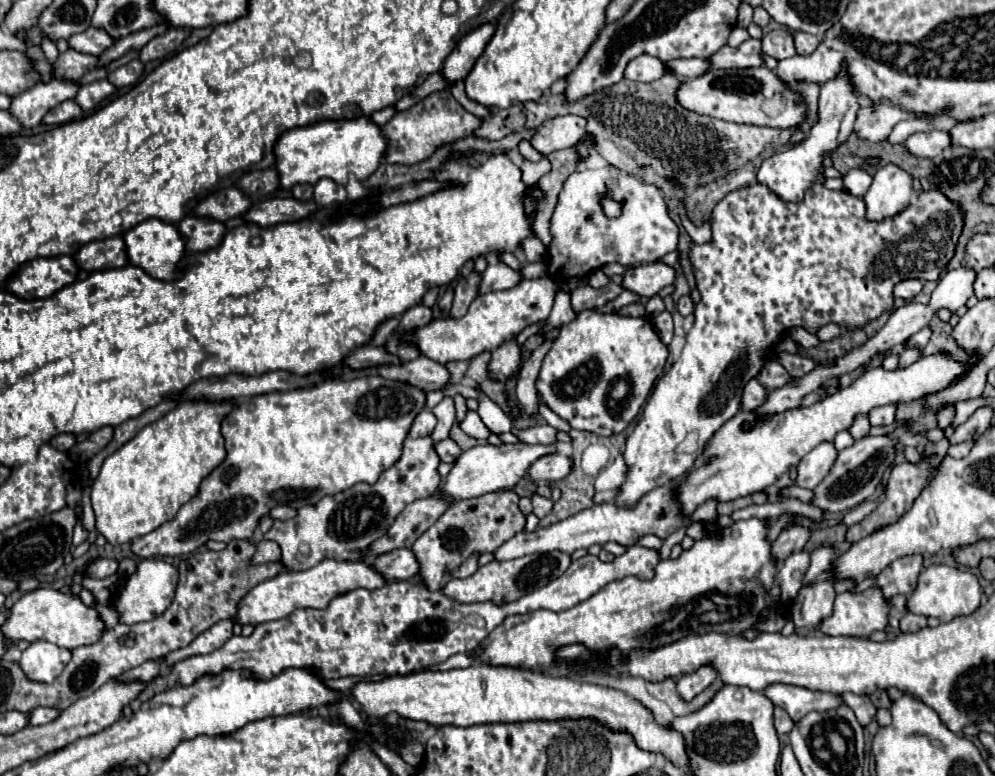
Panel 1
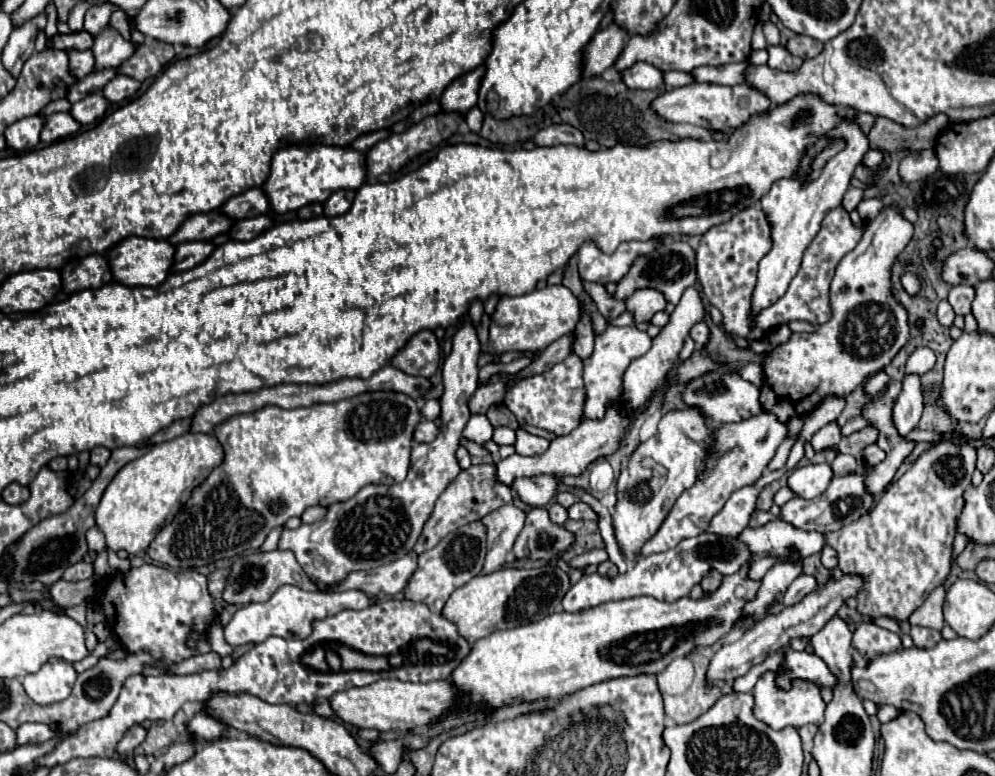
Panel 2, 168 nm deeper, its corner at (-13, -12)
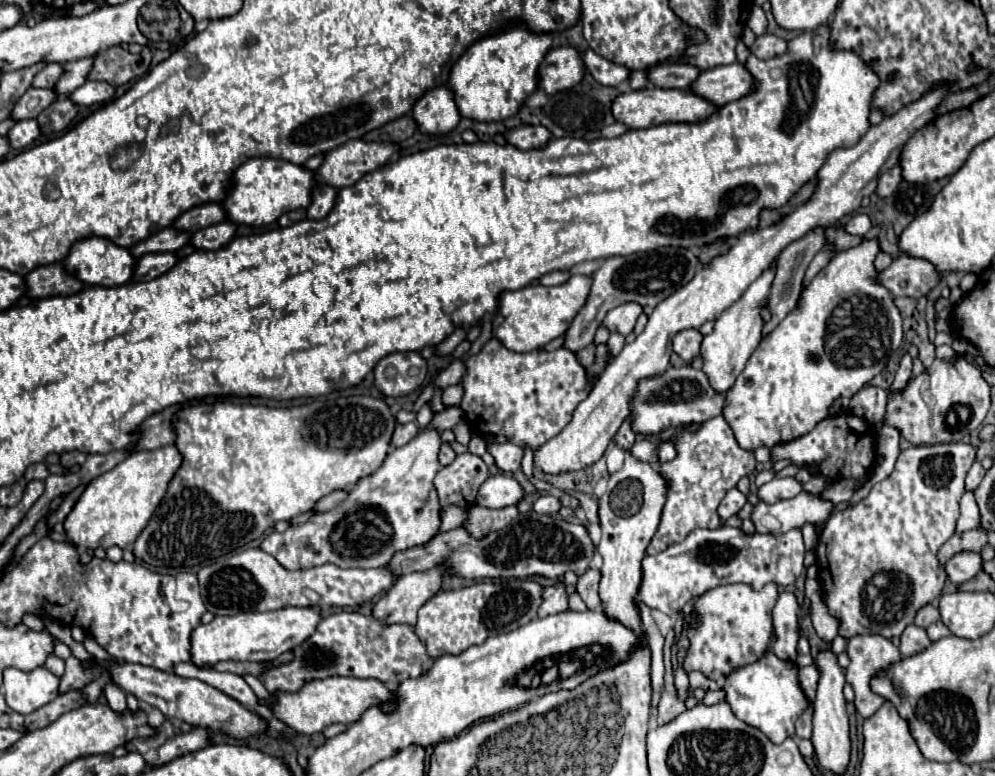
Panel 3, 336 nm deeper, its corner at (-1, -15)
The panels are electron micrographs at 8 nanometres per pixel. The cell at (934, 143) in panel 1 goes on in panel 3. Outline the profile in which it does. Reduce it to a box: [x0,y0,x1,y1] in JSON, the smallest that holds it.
[877,165,903,197]

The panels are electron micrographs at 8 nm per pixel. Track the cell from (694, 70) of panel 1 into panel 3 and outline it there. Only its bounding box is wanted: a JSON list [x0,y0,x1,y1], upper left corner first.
[627,69,651,89]

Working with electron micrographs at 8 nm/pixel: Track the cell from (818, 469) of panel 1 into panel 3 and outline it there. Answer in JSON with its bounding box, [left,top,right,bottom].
[757,477,803,503]

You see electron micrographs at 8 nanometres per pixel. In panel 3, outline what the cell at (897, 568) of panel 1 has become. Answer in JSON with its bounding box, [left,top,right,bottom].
[815,443,977,639]

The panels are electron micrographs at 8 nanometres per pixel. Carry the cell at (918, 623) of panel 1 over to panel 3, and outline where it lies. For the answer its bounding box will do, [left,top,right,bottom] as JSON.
[899,625,929,657]

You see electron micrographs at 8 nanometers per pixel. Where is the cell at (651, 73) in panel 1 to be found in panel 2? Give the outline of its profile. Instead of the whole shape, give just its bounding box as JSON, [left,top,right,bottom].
[621,62,661,90]

